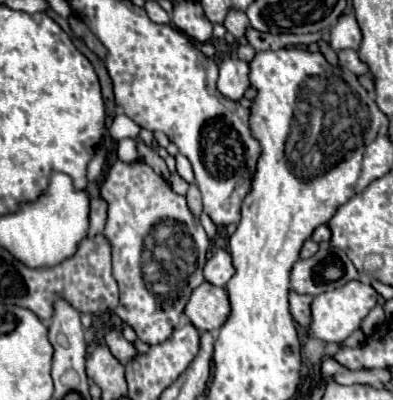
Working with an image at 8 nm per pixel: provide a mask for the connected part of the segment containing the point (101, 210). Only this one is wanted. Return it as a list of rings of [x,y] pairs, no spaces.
[[[101,196],[91,200],[91,224],[89,224],[89,236],[97,236],[105,228],[105,216],[107,216],[107,204],[101,200]]]

